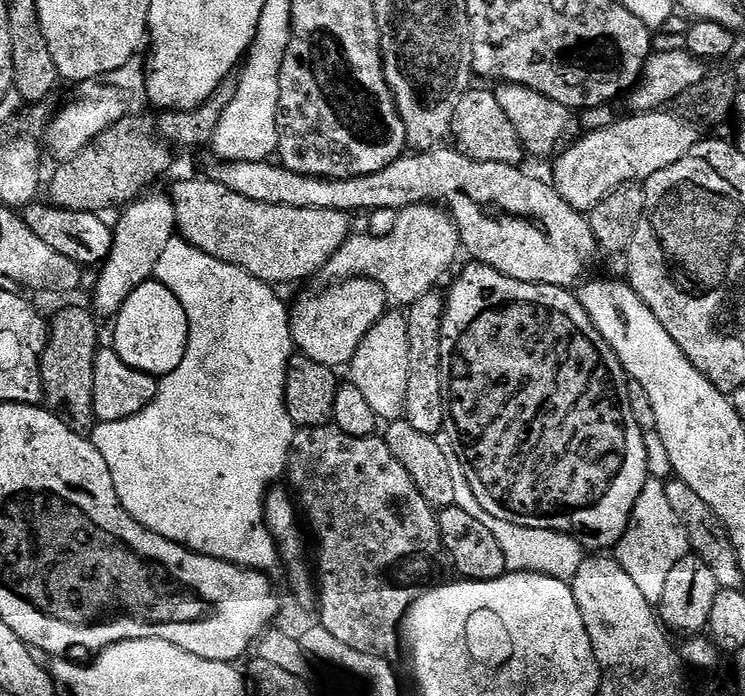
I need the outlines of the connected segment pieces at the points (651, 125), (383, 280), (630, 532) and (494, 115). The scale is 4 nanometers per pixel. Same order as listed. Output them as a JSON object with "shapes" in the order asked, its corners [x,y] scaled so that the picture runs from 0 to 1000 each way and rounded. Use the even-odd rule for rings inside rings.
{"shapes":[[[[882,158],[843,164],[839,172],[830,170],[821,181],[785,190],[777,198],[774,207],[764,205],[745,226],[746,243],[738,259],[766,299],[788,307],[830,267],[871,259],[883,244],[905,239],[934,208],[937,184],[911,164],[901,167],[897,158]]],[[[580,290],[553,293],[549,299],[536,300],[532,323],[529,330],[523,330],[523,336],[517,339],[478,338],[468,338],[467,346],[444,368],[432,386],[434,395],[440,395],[439,401],[446,405],[474,402],[478,397],[489,397],[494,402],[511,408],[518,417],[522,432],[532,435],[533,431],[537,440],[553,437],[581,418],[587,412],[585,407],[600,394],[601,384],[611,376],[612,366],[619,366],[620,362],[617,332],[612,329],[611,318],[595,297]]],[[[871,687],[867,698],[862,698],[862,710],[856,710],[856,721],[843,747],[843,759],[824,789],[824,803],[840,825],[846,825],[867,865],[877,871],[885,869],[899,819],[905,819],[905,812],[926,793],[923,769],[894,716],[891,697],[890,688]]],[[[643,124],[635,125],[615,147],[607,171],[605,200],[613,218],[642,233],[668,233],[670,236],[702,237],[706,230],[703,205],[698,203],[695,187],[690,187],[690,175],[679,170],[679,158],[674,158],[664,131],[654,132]]]]}

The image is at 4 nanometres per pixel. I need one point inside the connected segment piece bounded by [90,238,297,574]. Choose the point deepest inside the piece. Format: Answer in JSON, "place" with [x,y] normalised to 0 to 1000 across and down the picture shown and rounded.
{"place":[262,670]}

